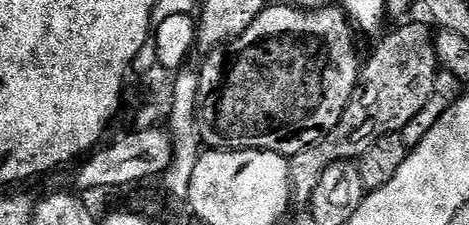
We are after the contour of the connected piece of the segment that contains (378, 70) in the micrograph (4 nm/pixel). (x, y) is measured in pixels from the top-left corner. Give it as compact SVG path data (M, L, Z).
M405 24L387 33L378 42L369 60L367 56L362 63L357 88L347 110L343 110L343 118L339 118L339 126L335 126L335 130L319 142L307 146L307 150L299 150L299 154L288 157L287 183L296 203L298 200L301 206L308 205L327 166L340 160L356 161L379 138L400 133L435 95L436 88L433 87L437 84L439 73L437 45L434 33L429 33L430 25L425 24Z

